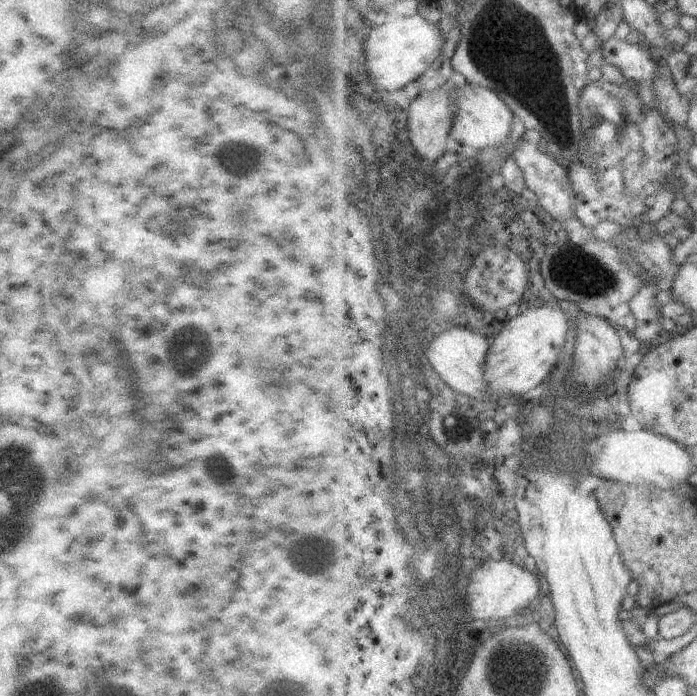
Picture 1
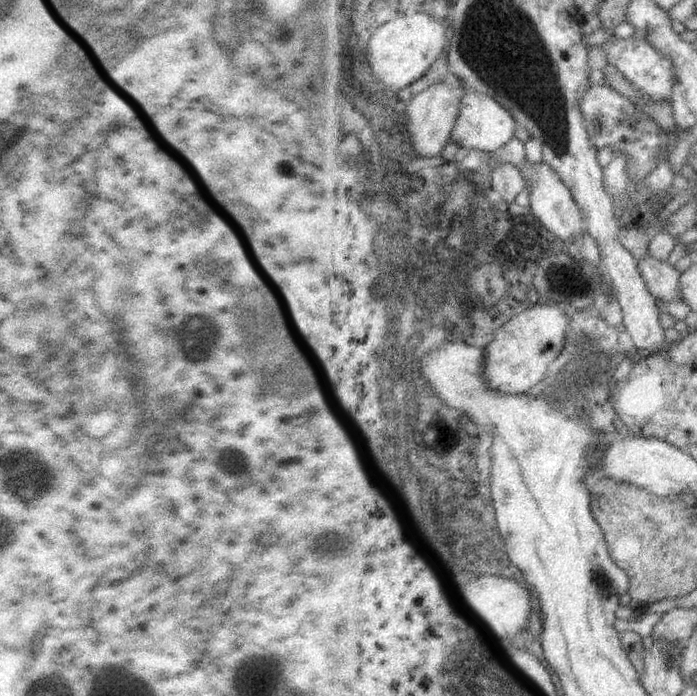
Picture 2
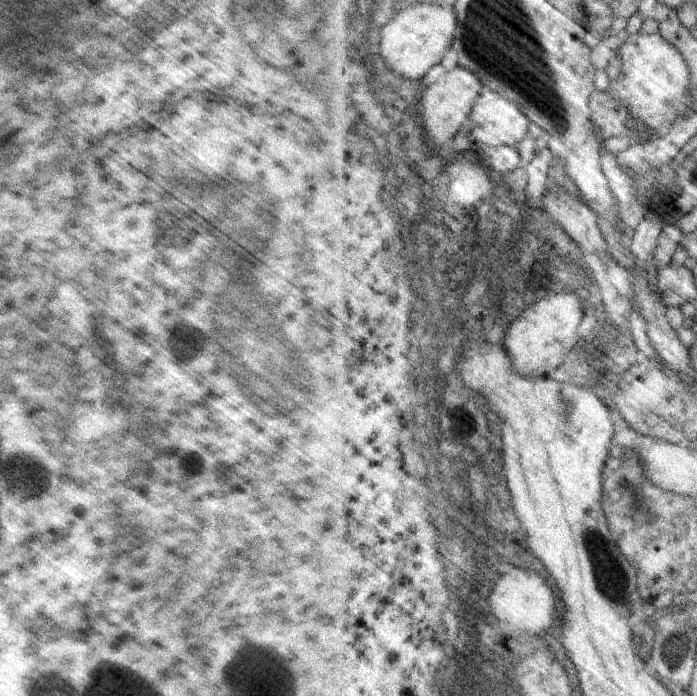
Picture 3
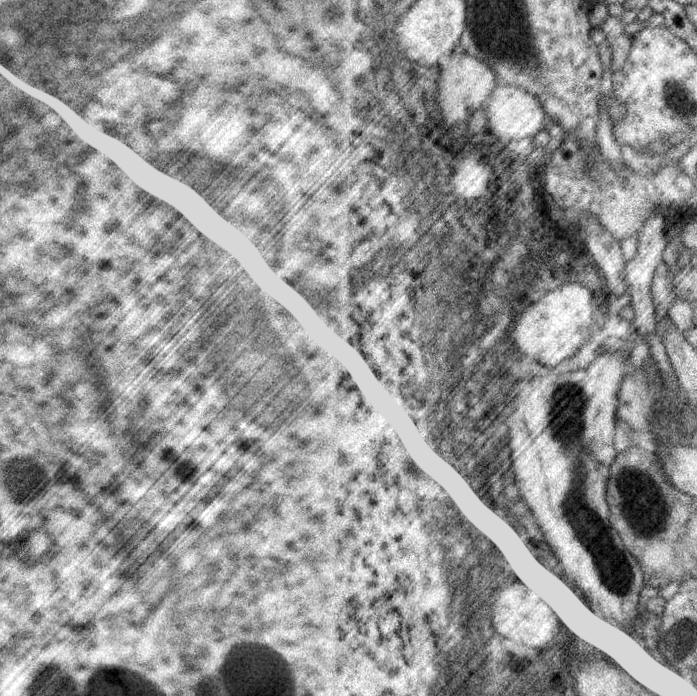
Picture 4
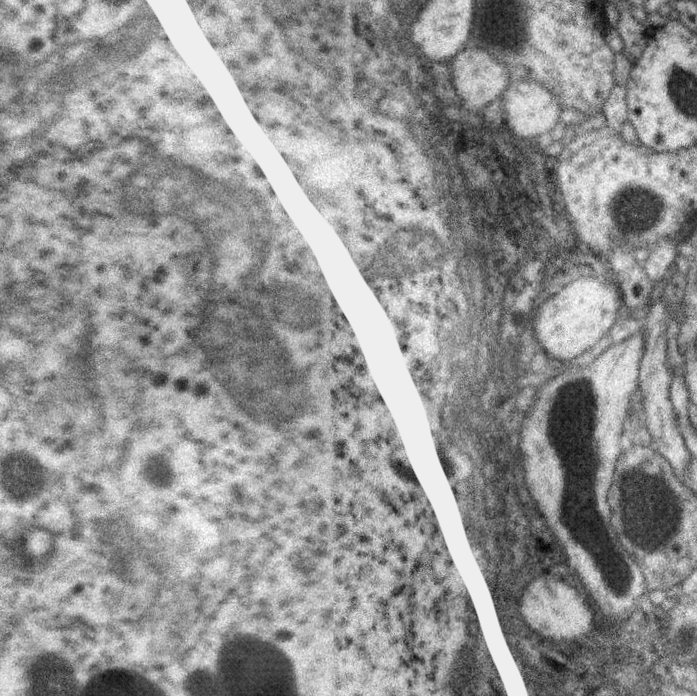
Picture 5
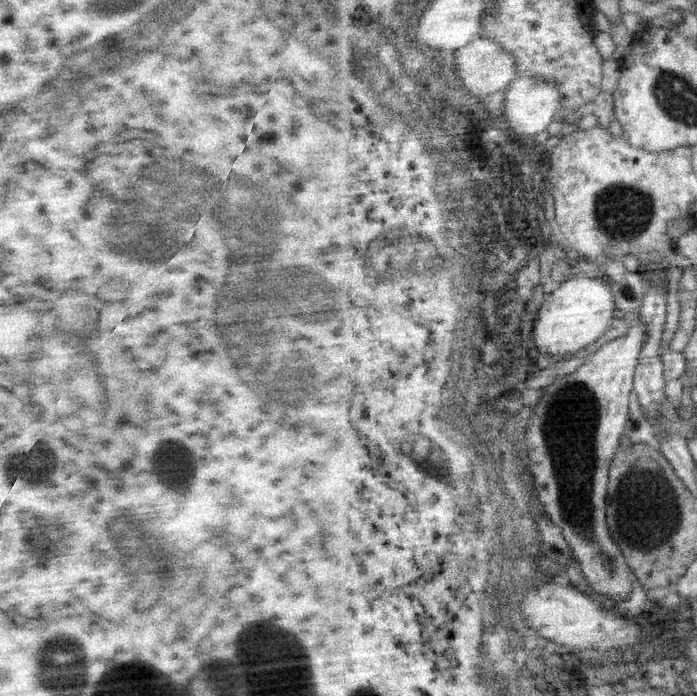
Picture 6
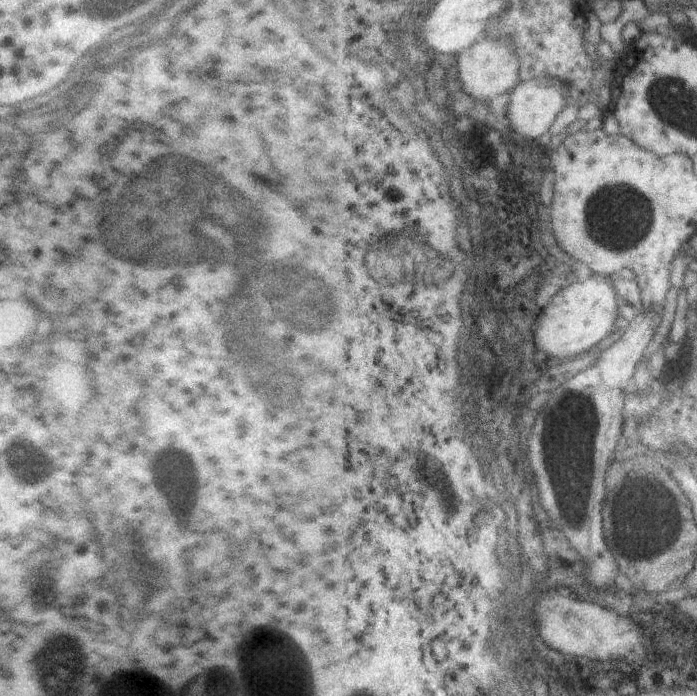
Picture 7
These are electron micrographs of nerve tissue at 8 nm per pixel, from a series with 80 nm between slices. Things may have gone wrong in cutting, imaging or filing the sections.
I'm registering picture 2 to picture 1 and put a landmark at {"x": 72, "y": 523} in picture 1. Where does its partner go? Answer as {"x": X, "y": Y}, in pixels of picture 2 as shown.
{"x": 76, "y": 520}

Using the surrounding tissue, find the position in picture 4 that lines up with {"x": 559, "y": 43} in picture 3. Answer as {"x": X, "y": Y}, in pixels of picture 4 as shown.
{"x": 564, "y": 38}

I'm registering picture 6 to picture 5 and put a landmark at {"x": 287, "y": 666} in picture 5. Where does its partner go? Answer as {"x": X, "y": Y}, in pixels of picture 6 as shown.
{"x": 300, "y": 655}

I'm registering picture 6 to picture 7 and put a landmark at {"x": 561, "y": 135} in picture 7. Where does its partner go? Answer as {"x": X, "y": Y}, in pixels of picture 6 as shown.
{"x": 565, "y": 129}

